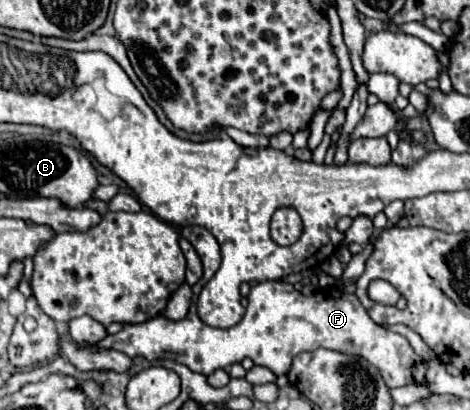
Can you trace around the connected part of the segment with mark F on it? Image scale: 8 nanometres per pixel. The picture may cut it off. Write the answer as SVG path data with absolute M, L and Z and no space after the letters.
M185 226L181 230L181 236L191 242L191 246L195 248L195 252L203 262L203 276L193 286L193 300L191 300L189 314L179 322L167 320L163 316L155 316L141 324L127 324L121 332L107 336L97 346L119 350L129 358L143 356L147 360L159 360L159 358L177 360L179 364L185 364L193 372L201 372L205 376L209 376L219 368L229 368L231 364L241 362L243 358L251 358L257 366L265 366L273 374L287 374L291 358L297 356L299 352L315 350L315 348L331 348L345 354L357 354L369 360L375 368L379 368L389 388L427 382L425 376L427 362L419 354L415 354L407 338L397 332L385 330L383 326L377 326L365 312L359 298L339 288L323 288L311 296L305 296L287 282L279 282L279 280L259 282L249 292L247 312L239 324L227 330L207 326L205 322L199 320L195 312L195 302L203 284L219 268L219 260L221 260L219 244L213 238L213 234L201 226Z

